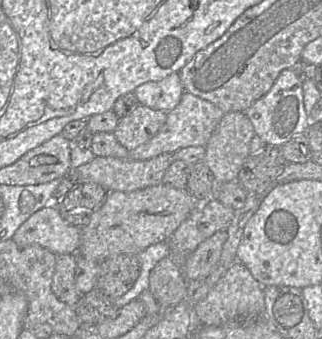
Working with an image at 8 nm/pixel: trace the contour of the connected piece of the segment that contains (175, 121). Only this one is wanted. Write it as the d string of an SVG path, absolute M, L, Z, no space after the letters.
M184 92L180 103L167 113L167 120L159 132L147 143L130 152L130 159L148 160L164 153L175 153L192 146L206 146L224 116L224 112L213 103L192 93Z

